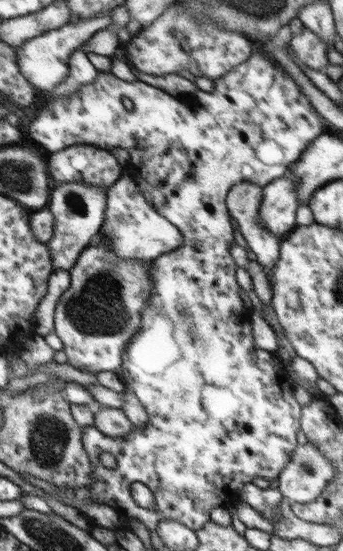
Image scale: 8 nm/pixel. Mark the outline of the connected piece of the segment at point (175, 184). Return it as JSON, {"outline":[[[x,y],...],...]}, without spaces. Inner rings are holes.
{"outline":[[[255,50],[249,59],[240,64],[233,71],[229,71],[227,75],[215,79],[212,84],[202,84],[193,93],[193,102],[191,104],[189,100],[181,100],[176,95],[169,95],[166,91],[145,83],[142,77],[129,83],[117,78],[112,73],[101,72],[98,73],[94,81],[87,85],[82,85],[70,97],[47,101],[39,111],[39,115],[29,125],[29,135],[43,149],[47,149],[49,153],[61,151],[76,144],[95,146],[107,150],[114,147],[126,149],[130,157],[127,165],[129,167],[129,175],[132,176],[134,182],[138,185],[138,189],[145,196],[145,199],[159,212],[159,215],[162,215],[177,227],[184,239],[184,242],[178,248],[162,253],[159,257],[152,260],[151,284],[153,284],[153,290],[151,290],[151,297],[149,297],[149,303],[147,303],[147,307],[145,307],[141,317],[141,329],[127,343],[122,354],[122,364],[118,370],[125,390],[132,391],[143,407],[145,407],[145,410],[147,410],[149,422],[142,428],[133,426],[131,433],[124,438],[104,437],[95,426],[83,426],[82,442],[92,465],[94,475],[92,479],[94,479],[94,482],[90,486],[80,488],[57,488],[64,495],[62,503],[65,505],[97,503],[112,507],[121,516],[120,520],[123,521],[123,527],[127,527],[131,519],[138,519],[145,524],[147,529],[151,530],[156,529],[157,524],[162,519],[172,519],[182,523],[189,529],[201,529],[210,521],[209,511],[213,507],[227,507],[229,504],[238,502],[239,493],[243,486],[253,481],[255,477],[263,477],[263,479],[270,482],[273,479],[277,479],[283,468],[287,467],[287,464],[291,461],[295,448],[298,446],[297,431],[300,429],[302,407],[295,399],[295,384],[289,380],[285,367],[282,361],[279,360],[278,355],[258,349],[253,340],[251,315],[243,306],[242,288],[239,287],[235,276],[238,266],[229,252],[229,246],[235,243],[235,240],[233,238],[233,225],[226,206],[226,197],[230,189],[242,181],[255,183],[264,188],[274,179],[288,175],[293,163],[298,161],[300,155],[309,147],[310,143],[325,130],[323,130],[324,126],[321,124],[319,116],[317,116],[318,112],[316,109],[311,106],[309,100],[299,90],[299,86],[295,84],[293,78],[288,76],[287,70],[283,66],[279,66],[276,59],[270,57],[266,52]],[[100,453],[111,453],[115,457],[117,467],[113,469],[103,466],[99,460]],[[133,483],[143,483],[151,490],[158,512],[154,513],[151,510],[140,507],[135,502],[130,490]]]}

